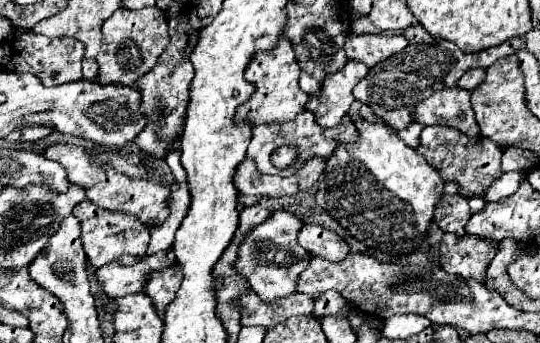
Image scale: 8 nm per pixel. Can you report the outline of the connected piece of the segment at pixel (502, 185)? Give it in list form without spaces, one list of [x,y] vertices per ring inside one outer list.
[[[512,171],[512,173],[502,173],[494,183],[492,187],[486,191],[484,199],[486,201],[500,201],[508,195],[514,195],[516,193],[516,187],[518,187],[518,181],[520,181],[520,175],[524,175],[524,171]]]

